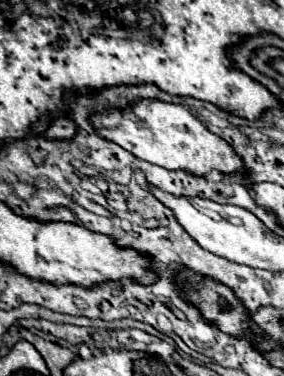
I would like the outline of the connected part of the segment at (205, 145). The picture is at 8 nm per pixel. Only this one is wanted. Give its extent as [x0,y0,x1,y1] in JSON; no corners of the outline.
[92,100,246,176]

